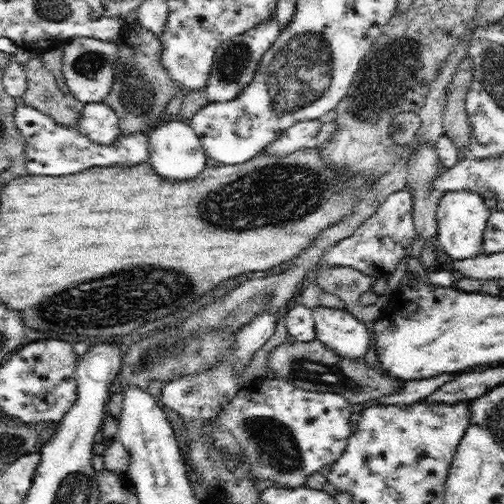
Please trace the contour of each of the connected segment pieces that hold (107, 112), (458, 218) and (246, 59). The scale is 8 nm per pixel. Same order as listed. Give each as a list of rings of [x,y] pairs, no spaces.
[[[104,101],[85,103],[77,129],[92,142],[106,146],[112,146],[121,134],[118,115]]]
[[[457,190],[443,193],[437,206],[437,242],[444,252],[451,256],[454,261],[474,258],[483,252],[483,234],[486,230],[488,216],[491,209],[484,203],[484,197],[472,190]]]
[[[272,17],[266,19],[266,22],[260,22],[260,24],[252,26],[244,34],[236,35],[222,42],[213,56],[210,80],[201,90],[207,102],[228,102],[238,96],[250,82],[254,81],[254,76],[259,68],[258,66],[260,66],[260,60],[262,60],[262,54],[272,46],[280,32],[281,26],[275,17]]]

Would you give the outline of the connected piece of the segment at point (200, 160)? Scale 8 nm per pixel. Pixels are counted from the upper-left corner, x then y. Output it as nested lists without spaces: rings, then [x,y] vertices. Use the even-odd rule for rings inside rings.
[[[180,118],[163,121],[156,128],[150,128],[147,135],[150,163],[156,174],[168,180],[190,180],[196,178],[206,168],[207,156],[200,139],[191,125]]]

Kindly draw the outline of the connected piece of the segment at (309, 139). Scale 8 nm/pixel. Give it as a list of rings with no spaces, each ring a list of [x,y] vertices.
[[[320,119],[296,122],[274,139],[265,150],[272,156],[288,156],[296,150],[314,148],[321,126]]]

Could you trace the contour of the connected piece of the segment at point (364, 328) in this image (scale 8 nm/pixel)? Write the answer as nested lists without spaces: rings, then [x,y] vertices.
[[[318,306],[313,310],[316,340],[340,357],[363,358],[370,348],[372,332],[366,323],[336,307]]]

